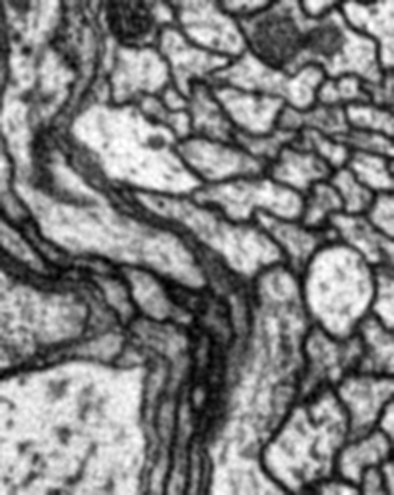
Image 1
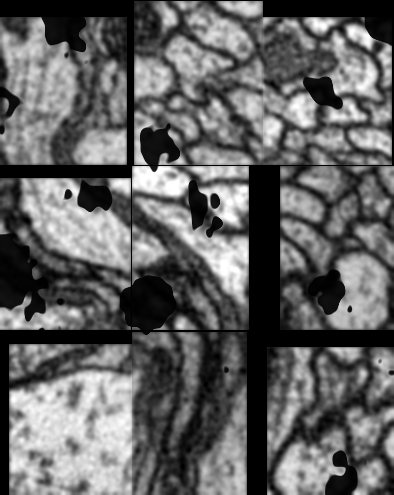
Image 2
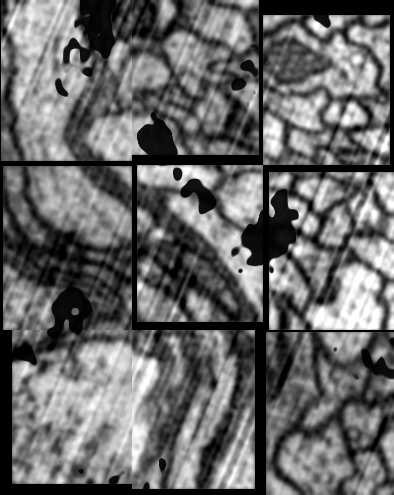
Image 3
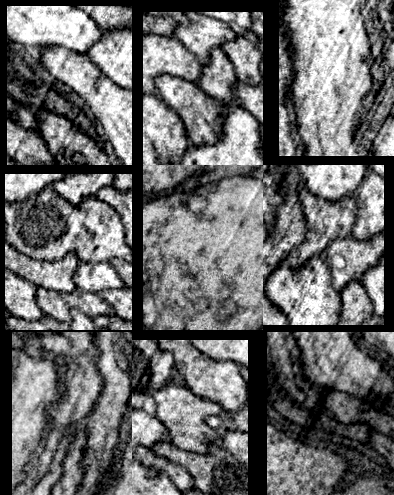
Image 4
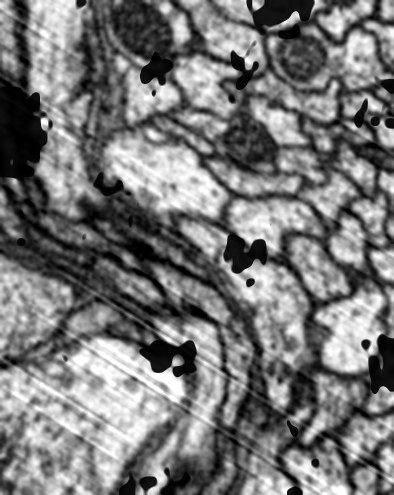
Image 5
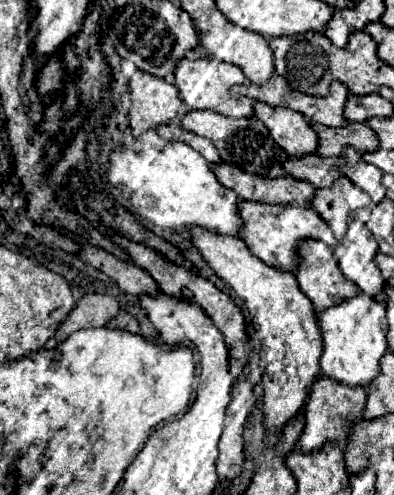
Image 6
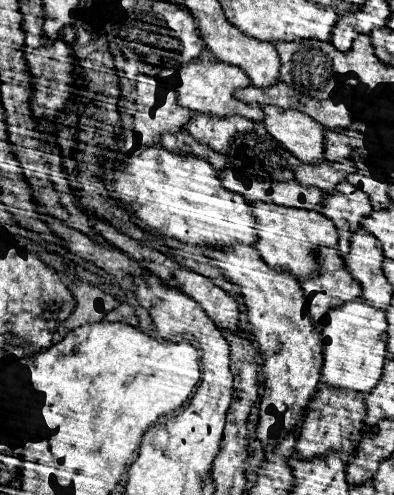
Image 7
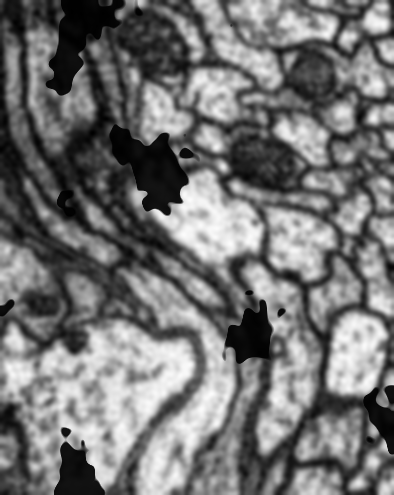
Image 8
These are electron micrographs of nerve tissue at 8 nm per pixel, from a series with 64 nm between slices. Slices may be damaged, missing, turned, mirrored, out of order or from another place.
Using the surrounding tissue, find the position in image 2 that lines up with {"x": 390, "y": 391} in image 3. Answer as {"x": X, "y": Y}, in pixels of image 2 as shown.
{"x": 391, "y": 406}

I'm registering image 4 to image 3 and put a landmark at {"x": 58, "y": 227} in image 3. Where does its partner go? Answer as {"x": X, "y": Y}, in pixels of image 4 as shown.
{"x": 323, "y": 394}

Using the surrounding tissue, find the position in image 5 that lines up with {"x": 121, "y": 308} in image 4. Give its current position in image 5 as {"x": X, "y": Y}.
{"x": 380, "y": 134}

